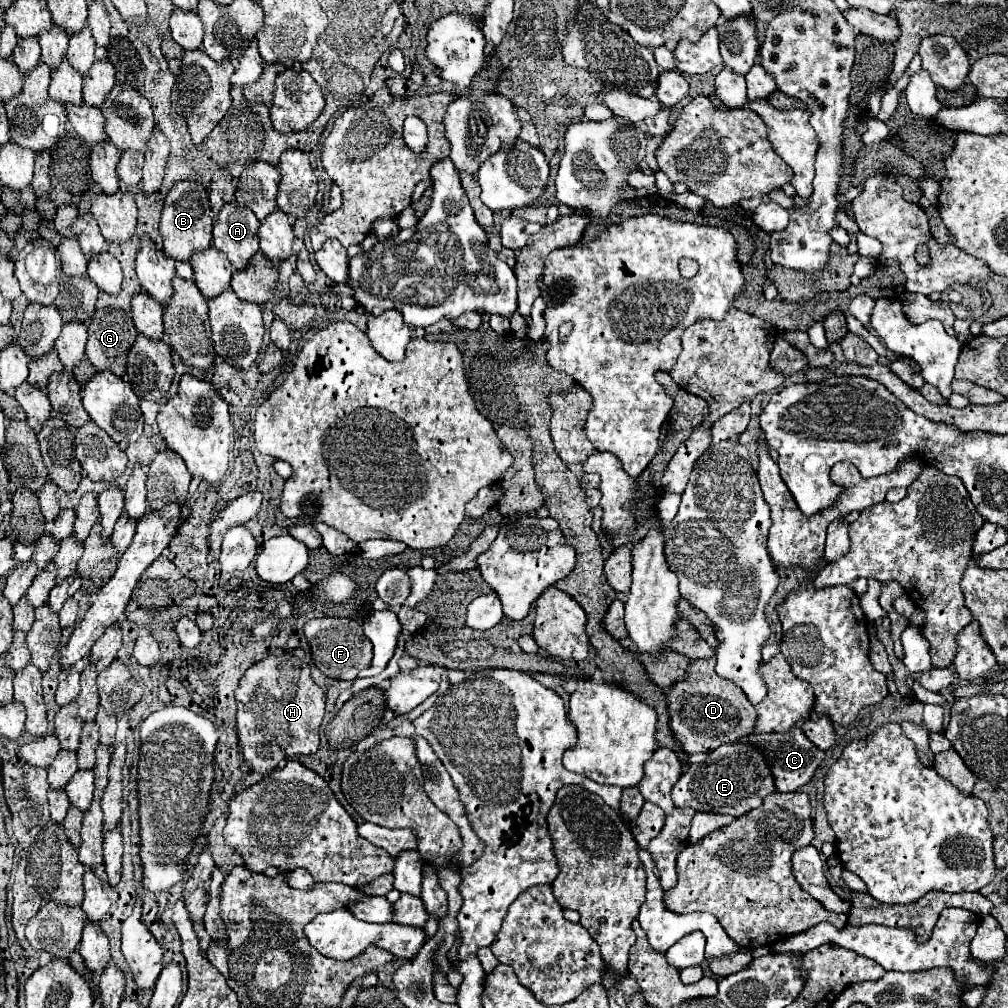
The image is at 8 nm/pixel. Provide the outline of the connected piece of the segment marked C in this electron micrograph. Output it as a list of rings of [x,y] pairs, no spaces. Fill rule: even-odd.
[[[792,728],[788,732],[782,732],[782,734],[762,734],[762,736],[750,736],[750,740],[754,744],[760,744],[762,750],[766,752],[766,758],[770,762],[770,768],[772,768],[772,774],[774,774],[774,780],[776,780],[776,790],[778,792],[794,792],[798,788],[802,788],[804,784],[808,784],[818,766],[822,764],[824,760],[824,752],[814,746],[800,728]]]

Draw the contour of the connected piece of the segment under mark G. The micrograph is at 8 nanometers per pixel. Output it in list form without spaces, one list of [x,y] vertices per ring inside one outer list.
[[[92,316],[92,324],[88,328],[86,356],[96,366],[98,372],[108,370],[122,378],[126,374],[126,356],[136,336],[138,336],[138,330],[130,316]]]

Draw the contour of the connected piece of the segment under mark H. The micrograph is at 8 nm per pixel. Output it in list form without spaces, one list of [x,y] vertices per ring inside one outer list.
[[[280,650],[252,664],[238,684],[236,706],[236,732],[252,772],[266,776],[282,758],[318,752],[318,728],[324,720],[326,694],[312,680],[310,666],[304,656],[298,656],[298,650]]]

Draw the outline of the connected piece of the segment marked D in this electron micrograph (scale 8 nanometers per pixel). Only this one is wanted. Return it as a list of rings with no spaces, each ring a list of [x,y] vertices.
[[[716,658],[694,660],[688,668],[688,678],[676,682],[668,690],[668,712],[672,714],[672,730],[674,736],[682,742],[682,750],[688,754],[708,754],[722,744],[740,740],[754,728],[754,706],[736,684],[720,678],[714,666]]]

